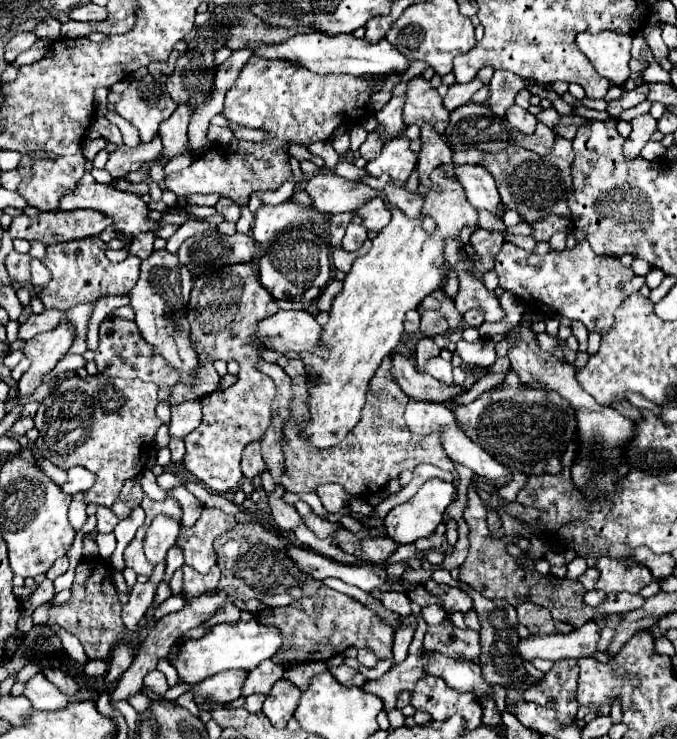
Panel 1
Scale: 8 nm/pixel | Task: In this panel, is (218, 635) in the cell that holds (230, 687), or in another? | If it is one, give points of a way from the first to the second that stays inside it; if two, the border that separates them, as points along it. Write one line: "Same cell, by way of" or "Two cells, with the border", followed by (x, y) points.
Two cells, with the border (194, 686), (221, 672), (240, 670), (247, 671), (248, 673)

